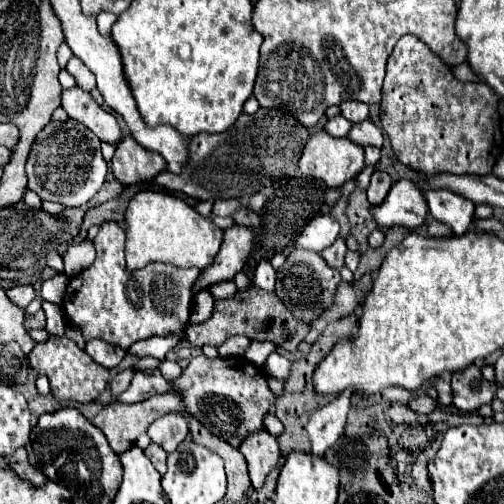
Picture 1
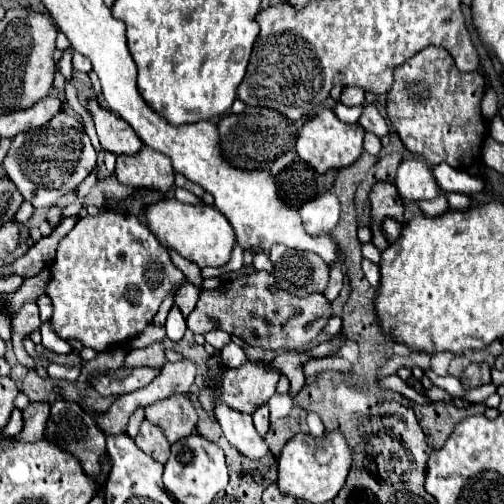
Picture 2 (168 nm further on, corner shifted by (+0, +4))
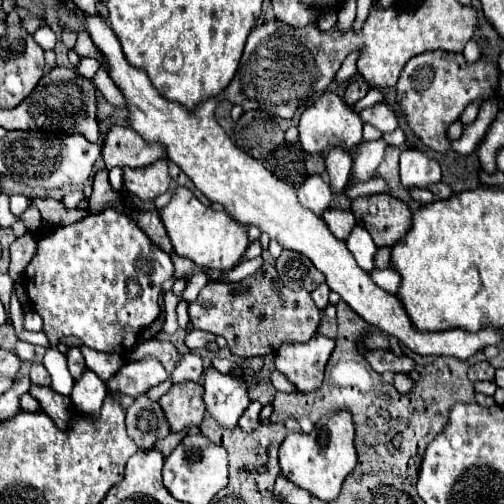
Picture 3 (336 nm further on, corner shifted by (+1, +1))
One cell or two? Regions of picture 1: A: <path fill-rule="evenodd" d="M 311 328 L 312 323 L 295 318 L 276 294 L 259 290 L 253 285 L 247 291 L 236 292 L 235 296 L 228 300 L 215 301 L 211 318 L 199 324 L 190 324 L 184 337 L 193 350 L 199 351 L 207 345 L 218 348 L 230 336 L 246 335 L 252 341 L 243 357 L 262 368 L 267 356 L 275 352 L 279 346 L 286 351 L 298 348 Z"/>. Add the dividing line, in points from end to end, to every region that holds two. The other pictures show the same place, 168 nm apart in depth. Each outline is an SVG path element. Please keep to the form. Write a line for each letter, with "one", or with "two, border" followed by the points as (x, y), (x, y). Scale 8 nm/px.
A: two, border (252, 341), (254, 339), (268, 339), (277, 347)

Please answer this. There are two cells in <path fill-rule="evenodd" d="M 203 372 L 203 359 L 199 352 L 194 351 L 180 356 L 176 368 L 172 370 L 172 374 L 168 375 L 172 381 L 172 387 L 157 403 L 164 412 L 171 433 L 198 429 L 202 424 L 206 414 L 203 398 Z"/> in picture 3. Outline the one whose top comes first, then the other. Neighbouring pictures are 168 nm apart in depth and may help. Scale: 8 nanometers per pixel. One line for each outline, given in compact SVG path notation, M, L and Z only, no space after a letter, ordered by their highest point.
M194 351L185 356L180 356L176 368L168 377L172 384L182 383L183 381L202 382L203 372L203 359L199 352Z
M202 382L172 384L157 403L164 412L171 433L198 429L206 414Z

